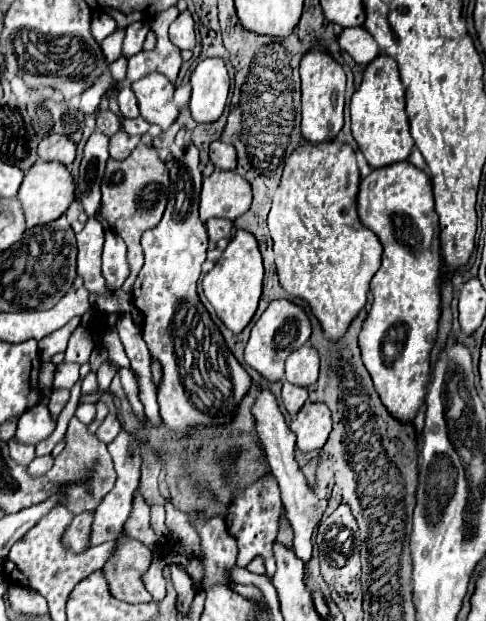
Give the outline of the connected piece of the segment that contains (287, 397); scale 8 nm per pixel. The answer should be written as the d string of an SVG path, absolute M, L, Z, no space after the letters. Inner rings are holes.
M284 382L282 400L284 400L286 410L294 416L294 414L298 414L298 410L300 410L300 408L304 406L304 402L308 400L308 390L306 390L306 388L300 388L300 386L294 386L294 384L290 384L290 382Z

